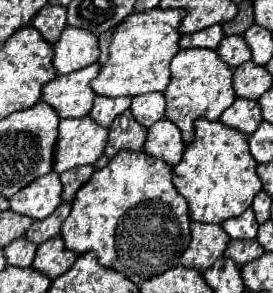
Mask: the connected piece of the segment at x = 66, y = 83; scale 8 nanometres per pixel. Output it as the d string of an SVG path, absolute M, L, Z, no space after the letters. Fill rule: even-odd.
M90 64L82 70L56 76L42 88L42 100L48 102L60 118L80 118L88 116L94 100L90 80L98 74L96 64Z

